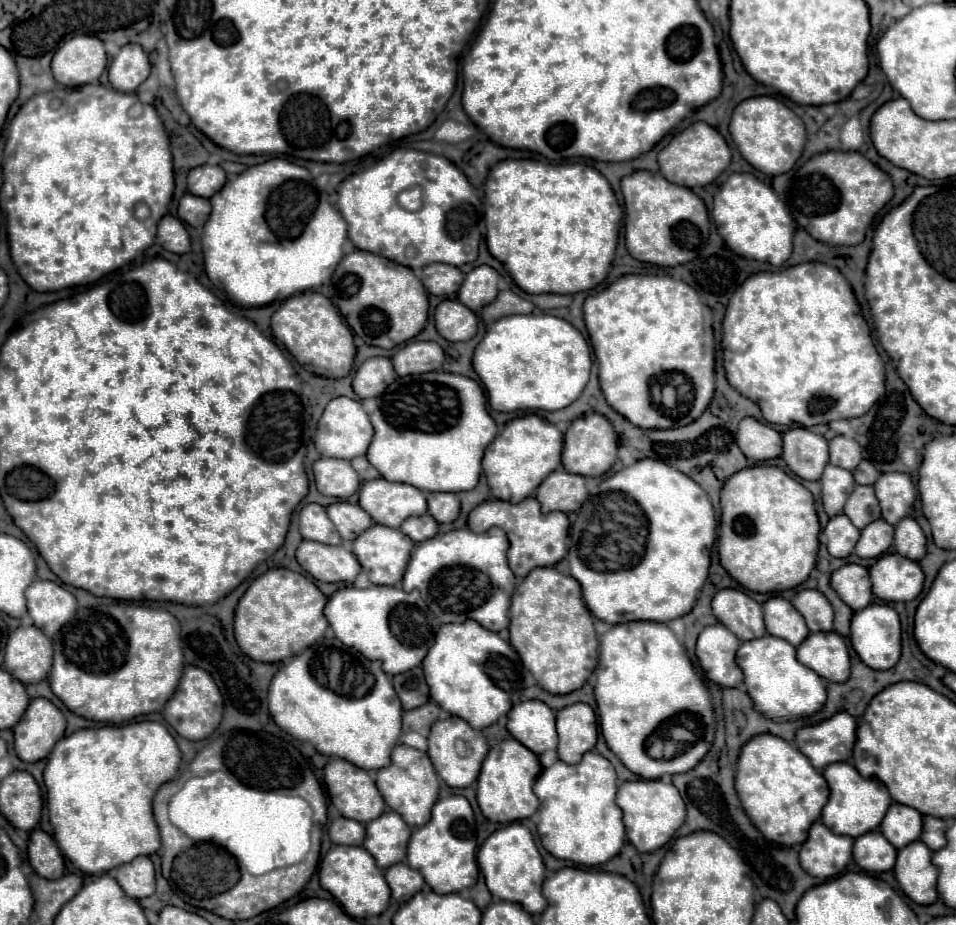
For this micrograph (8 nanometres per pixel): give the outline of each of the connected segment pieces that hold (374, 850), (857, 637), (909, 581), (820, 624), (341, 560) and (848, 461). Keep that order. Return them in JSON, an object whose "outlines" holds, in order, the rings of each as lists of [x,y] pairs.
{"outlines":[[[[384,812],[366,824],[364,848],[374,856],[380,868],[406,860],[406,844],[412,828],[396,812]]],[[[870,604],[852,616],[852,646],[860,660],[874,670],[888,670],[900,658],[900,618],[888,604]]],[[[896,552],[884,554],[876,560],[876,564],[870,568],[870,580],[872,580],[872,592],[886,602],[910,602],[922,592],[924,574],[918,562],[906,560],[904,556],[898,556]]],[[[800,590],[794,600],[794,608],[804,616],[806,626],[810,632],[830,632],[832,630],[832,620],[834,612],[826,596],[818,590]]],[[[302,540],[296,550],[298,564],[320,582],[352,584],[360,572],[356,556],[344,546],[328,546],[312,540]]],[[[836,436],[830,440],[830,464],[854,470],[862,460],[860,444],[846,436]]]]}

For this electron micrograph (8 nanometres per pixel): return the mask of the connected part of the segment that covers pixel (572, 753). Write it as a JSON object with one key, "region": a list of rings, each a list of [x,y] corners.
{"region":[[[572,704],[556,716],[558,726],[558,758],[566,764],[578,764],[584,752],[592,750],[598,740],[596,714],[588,704]]]}

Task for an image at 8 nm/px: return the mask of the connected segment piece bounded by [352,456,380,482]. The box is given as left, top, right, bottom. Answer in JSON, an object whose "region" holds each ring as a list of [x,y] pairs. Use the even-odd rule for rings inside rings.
{"region":[[[358,456],[352,460],[352,468],[358,472],[358,476],[366,482],[366,480],[374,480],[380,476],[380,472],[364,458],[364,456]]]}

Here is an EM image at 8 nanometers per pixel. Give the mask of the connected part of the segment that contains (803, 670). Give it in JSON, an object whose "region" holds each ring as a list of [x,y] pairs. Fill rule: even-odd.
{"region":[[[766,634],[762,638],[742,642],[738,648],[738,664],[744,672],[744,684],[754,708],[774,722],[808,718],[826,704],[824,680],[814,670],[800,664],[796,660],[796,648],[782,638]]]}

